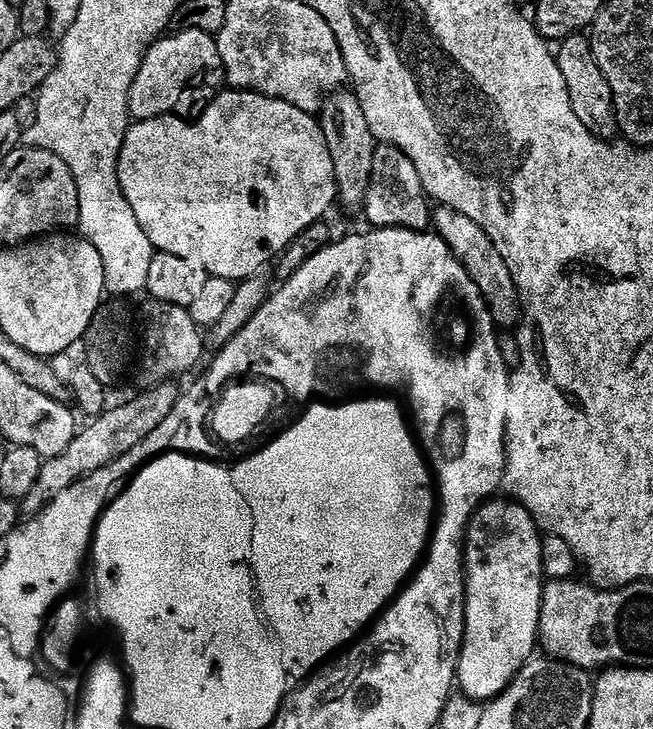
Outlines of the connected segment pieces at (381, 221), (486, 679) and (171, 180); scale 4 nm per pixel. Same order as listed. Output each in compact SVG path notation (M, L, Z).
M380 144L374 154L374 170L370 174L370 190L366 190L366 198L362 205L362 213L369 220L373 229L377 228L405 228L411 232L429 231L432 224L433 209L430 205L430 197L422 186L422 178L418 178L418 166L402 150L398 150L392 144Z
M493 498L475 512L464 546L464 644L460 647L458 688L469 700L493 701L504 692L521 668L533 659L542 632L546 577L542 566L542 532L527 510L511 498Z
M227 90L200 116L197 124L187 124L179 120L179 115L169 114L159 116L153 120L142 120L133 123L128 129L126 138L122 142L122 150L118 158L118 182L122 186L122 194L126 194L126 202L130 202L130 210L134 210L134 218L146 230L146 238L150 238L156 252L174 254L174 258L182 258L198 266L209 276L226 278L233 282L251 280L264 267L271 265L281 252L302 234L314 222L318 222L337 203L336 175L334 174L334 158L330 158L330 150L326 146L324 132L320 128L320 121L311 112L303 112L290 102L275 100L257 92L243 90Z

